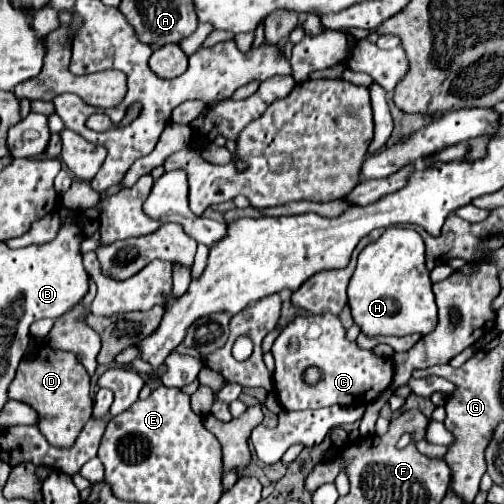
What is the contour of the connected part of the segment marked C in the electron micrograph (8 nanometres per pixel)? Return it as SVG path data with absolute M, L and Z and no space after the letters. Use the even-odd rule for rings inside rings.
M311 315L311 317L297 317L291 321L289 327L281 331L281 335L275 339L271 347L273 359L275 359L275 389L279 403L287 411L299 411L299 409L319 409L329 405L367 405L371 403L381 391L385 391L391 385L393 379L393 359L389 357L377 357L371 351L359 349L355 343L345 339L345 329L337 315ZM317 365L323 369L323 381L317 385L303 383L301 375L305 367Z

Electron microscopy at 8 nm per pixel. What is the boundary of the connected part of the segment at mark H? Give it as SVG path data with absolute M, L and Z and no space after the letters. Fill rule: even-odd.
M389 227L375 243L369 243L359 255L357 269L347 287L347 297L351 317L367 337L431 333L439 317L429 269L425 267L425 245L421 235L415 229Z

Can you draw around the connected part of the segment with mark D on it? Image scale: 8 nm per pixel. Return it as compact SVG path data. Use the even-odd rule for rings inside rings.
M45 343L37 345L39 351L33 361L21 363L15 375L15 381L9 389L9 399L25 401L39 413L39 431L47 437L53 447L67 449L75 443L83 425L91 419L91 391L89 391L89 375L83 365L75 359L73 353L53 351Z

